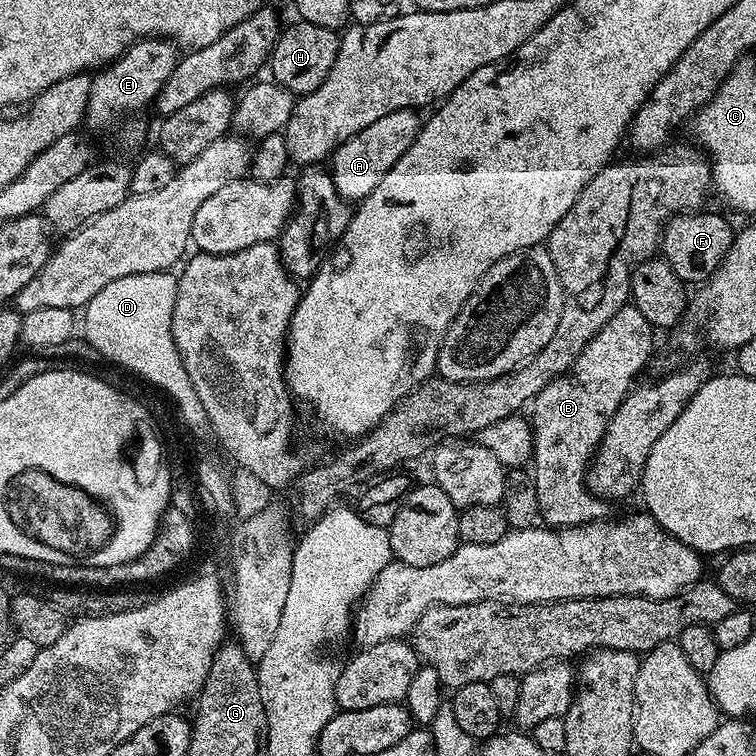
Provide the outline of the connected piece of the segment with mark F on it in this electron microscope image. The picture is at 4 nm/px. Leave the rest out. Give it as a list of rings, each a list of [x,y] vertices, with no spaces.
[[[708,211],[682,212],[679,216],[673,216],[664,226],[663,259],[667,260],[680,280],[692,286],[699,286],[712,277],[732,245],[734,228],[731,228],[718,213]]]

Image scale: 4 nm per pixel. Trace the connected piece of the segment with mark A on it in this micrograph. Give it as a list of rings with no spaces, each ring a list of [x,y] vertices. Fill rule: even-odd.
[[[403,108],[394,110],[394,114],[386,114],[386,118],[378,118],[378,122],[370,122],[366,130],[354,134],[344,144],[336,147],[336,151],[330,157],[330,175],[336,192],[344,200],[359,202],[367,198],[370,190],[382,182],[382,178],[410,150],[414,138],[420,132],[421,117],[413,109]]]

